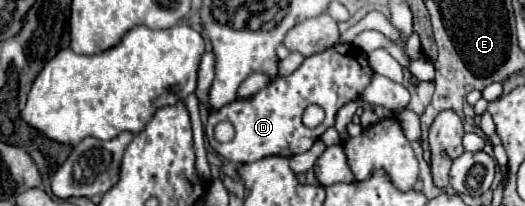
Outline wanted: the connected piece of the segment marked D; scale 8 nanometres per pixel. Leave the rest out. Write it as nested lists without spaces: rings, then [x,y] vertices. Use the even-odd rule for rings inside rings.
[[[338,43],[332,49],[306,57],[292,75],[276,77],[272,83],[268,83],[266,89],[262,89],[254,97],[232,101],[224,105],[222,111],[218,109],[216,113],[210,113],[206,123],[206,137],[216,153],[238,165],[258,161],[268,155],[292,157],[296,153],[304,153],[316,143],[316,139],[320,139],[320,135],[328,127],[334,125],[338,109],[350,101],[356,101],[370,81],[372,69],[366,55],[358,49],[354,51],[346,43]],[[310,103],[318,103],[326,111],[324,121],[314,129],[308,129],[302,123],[302,113]],[[220,121],[230,121],[236,129],[236,135],[230,143],[218,143],[214,139],[214,125]]]

